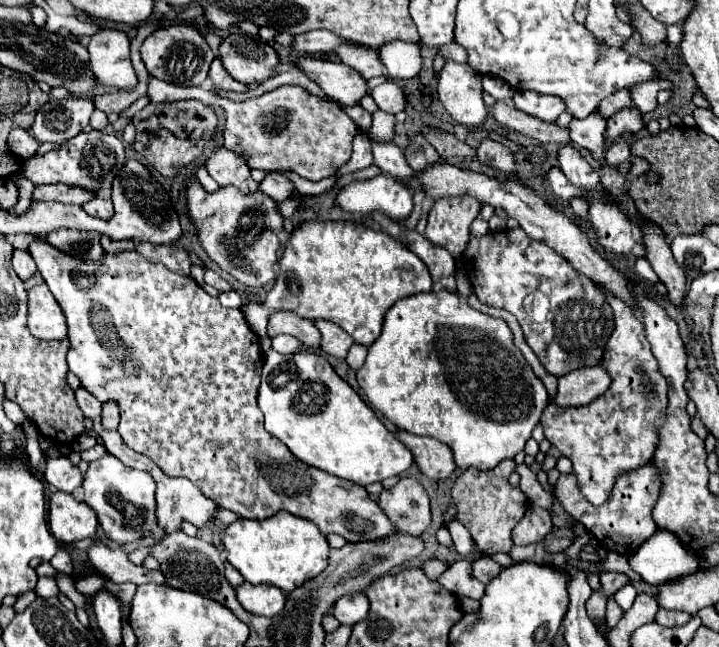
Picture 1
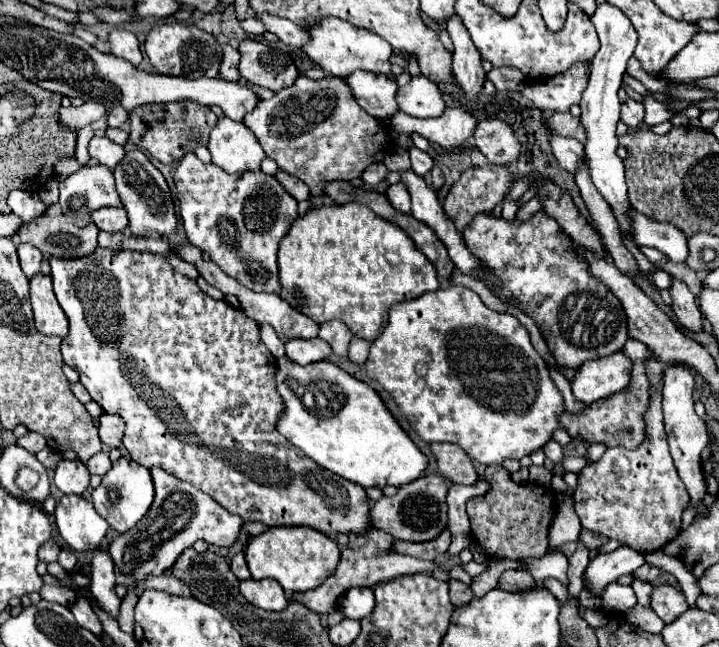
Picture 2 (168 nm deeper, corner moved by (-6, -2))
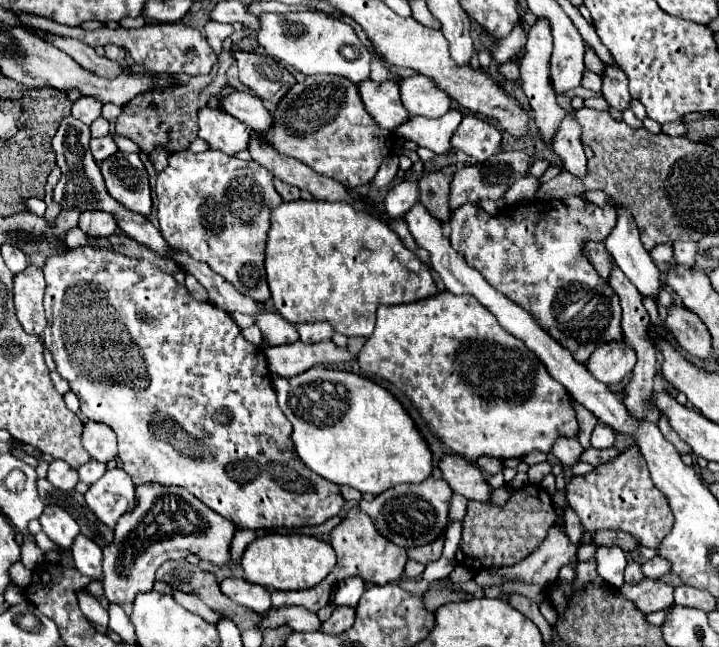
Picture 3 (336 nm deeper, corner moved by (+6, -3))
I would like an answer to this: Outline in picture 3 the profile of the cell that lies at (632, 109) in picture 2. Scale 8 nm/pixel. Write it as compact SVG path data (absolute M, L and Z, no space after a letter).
M606 68L602 96L618 112L624 112L630 108L632 96L628 92L628 78L620 68Z

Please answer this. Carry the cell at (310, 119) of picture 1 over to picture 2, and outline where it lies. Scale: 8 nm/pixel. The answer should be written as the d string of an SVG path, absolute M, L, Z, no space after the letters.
M300 75L292 87L282 89L272 99L260 101L260 105L244 117L244 125L248 125L258 137L264 153L278 163L278 167L300 181L304 181L312 195L322 195L324 181L344 179L352 181L364 173L372 163L382 163L390 151L390 127L388 123L380 123L372 115L368 115L354 99L350 87L342 77L324 77L324 79L308 79Z

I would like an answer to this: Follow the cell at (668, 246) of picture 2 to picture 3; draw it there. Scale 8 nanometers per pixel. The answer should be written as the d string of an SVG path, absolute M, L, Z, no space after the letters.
M672 242L674 250L674 264L682 266L694 266L694 256L696 256L696 242Z

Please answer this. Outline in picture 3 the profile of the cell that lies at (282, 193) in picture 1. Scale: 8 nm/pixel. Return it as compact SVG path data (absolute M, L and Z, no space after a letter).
M274 178L274 188L276 188L276 192L278 192L286 202L292 202L292 200L298 200L298 198L300 198L300 190L298 190L296 186L284 184L284 182L280 182L278 178Z

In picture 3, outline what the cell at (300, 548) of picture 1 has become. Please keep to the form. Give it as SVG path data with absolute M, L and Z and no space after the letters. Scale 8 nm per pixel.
M266 534L256 538L248 550L242 554L240 566L244 568L244 578L252 584L266 586L268 590L306 590L322 582L336 566L334 548L306 534Z

